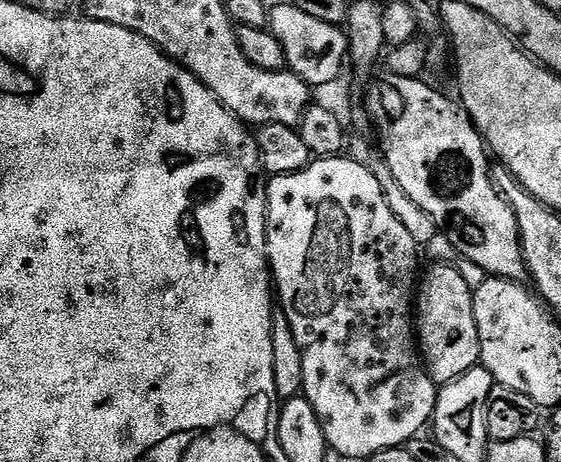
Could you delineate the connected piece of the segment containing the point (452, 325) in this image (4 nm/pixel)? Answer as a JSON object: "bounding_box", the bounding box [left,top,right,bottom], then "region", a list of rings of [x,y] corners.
{"bounding_box":[413,263,480,383],"region":[[[435,263],[432,266],[428,273],[426,270],[422,274],[417,285],[413,324],[417,330],[417,344],[428,373],[437,383],[446,383],[456,381],[480,364],[477,319],[473,315],[475,295],[454,264]]]}

